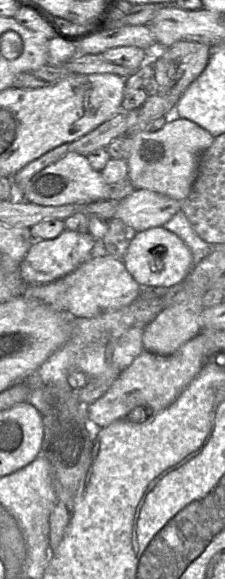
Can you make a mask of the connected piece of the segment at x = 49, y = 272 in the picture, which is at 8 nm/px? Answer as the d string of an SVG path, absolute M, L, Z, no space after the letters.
M65 230L49 240L35 240L20 264L20 275L26 286L52 283L73 272L97 250L98 241L89 233Z

